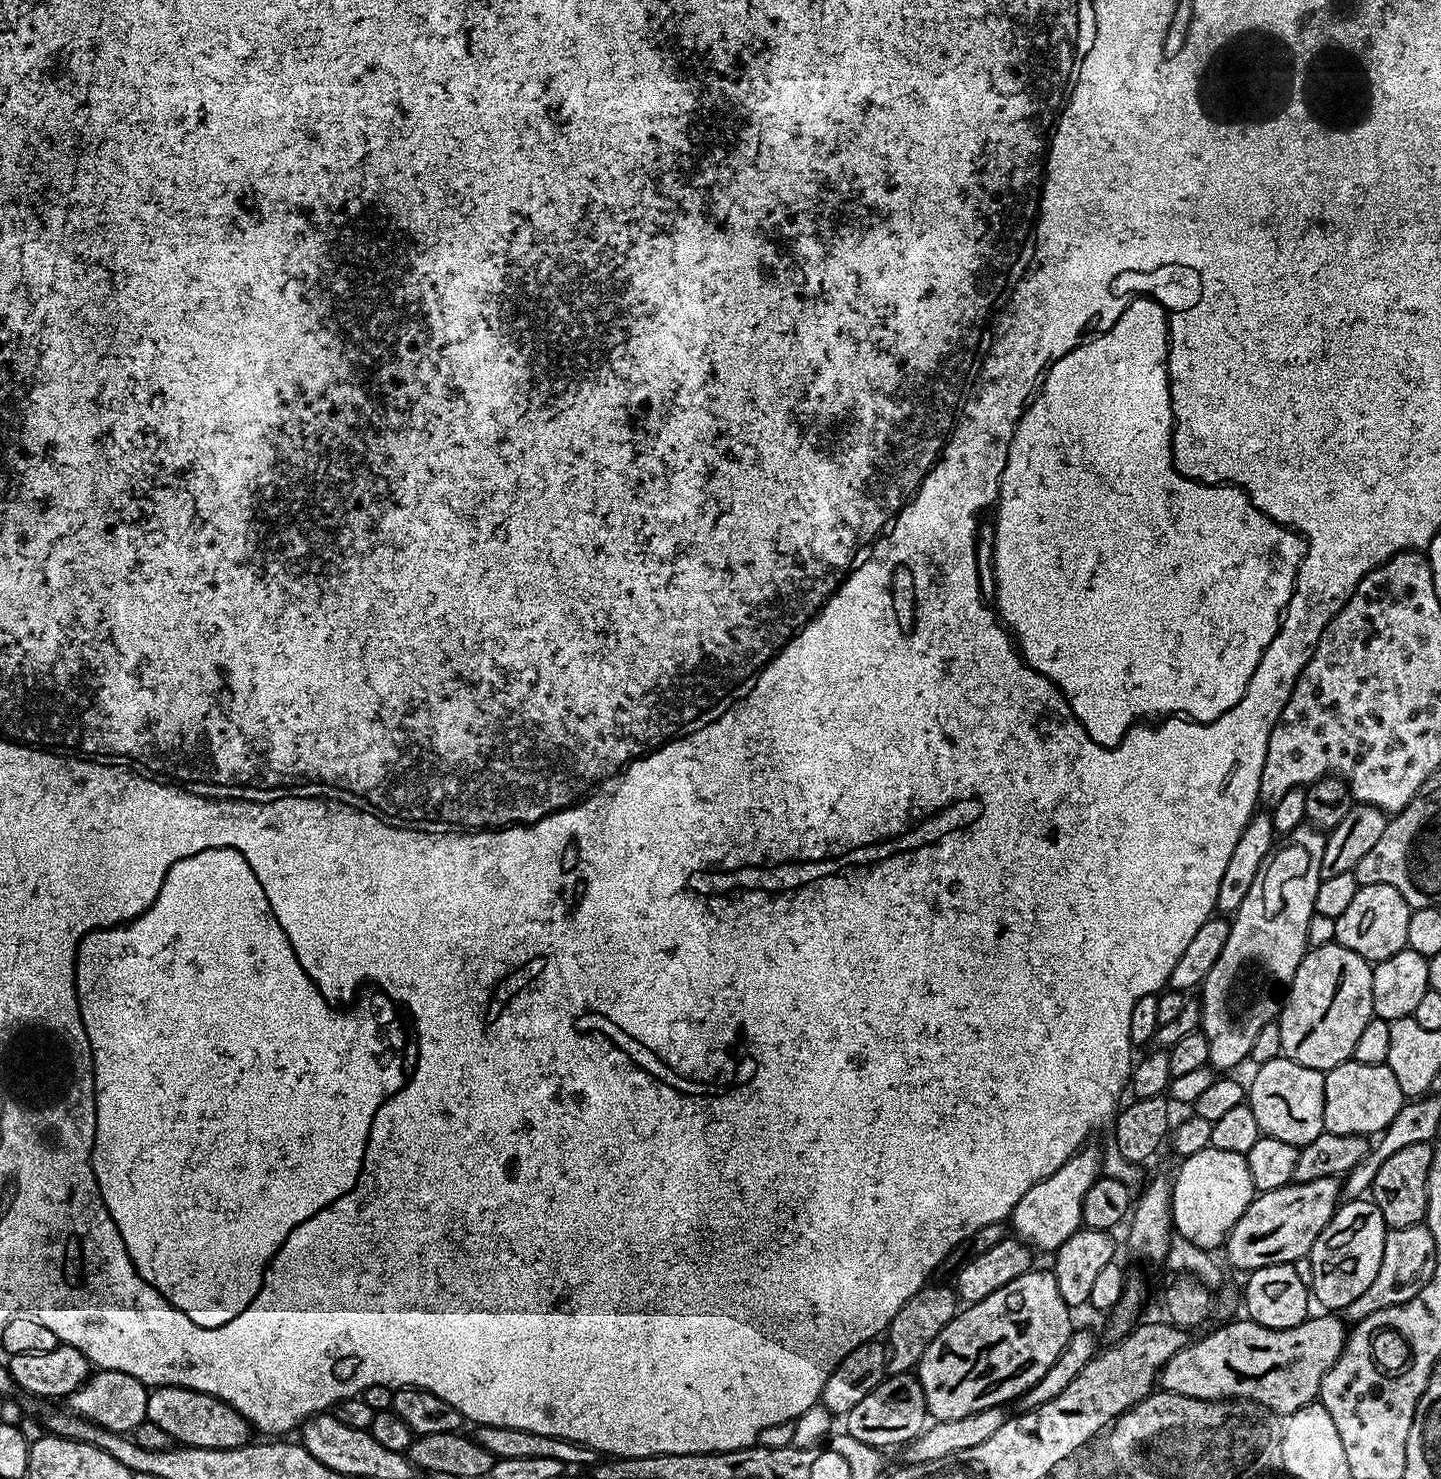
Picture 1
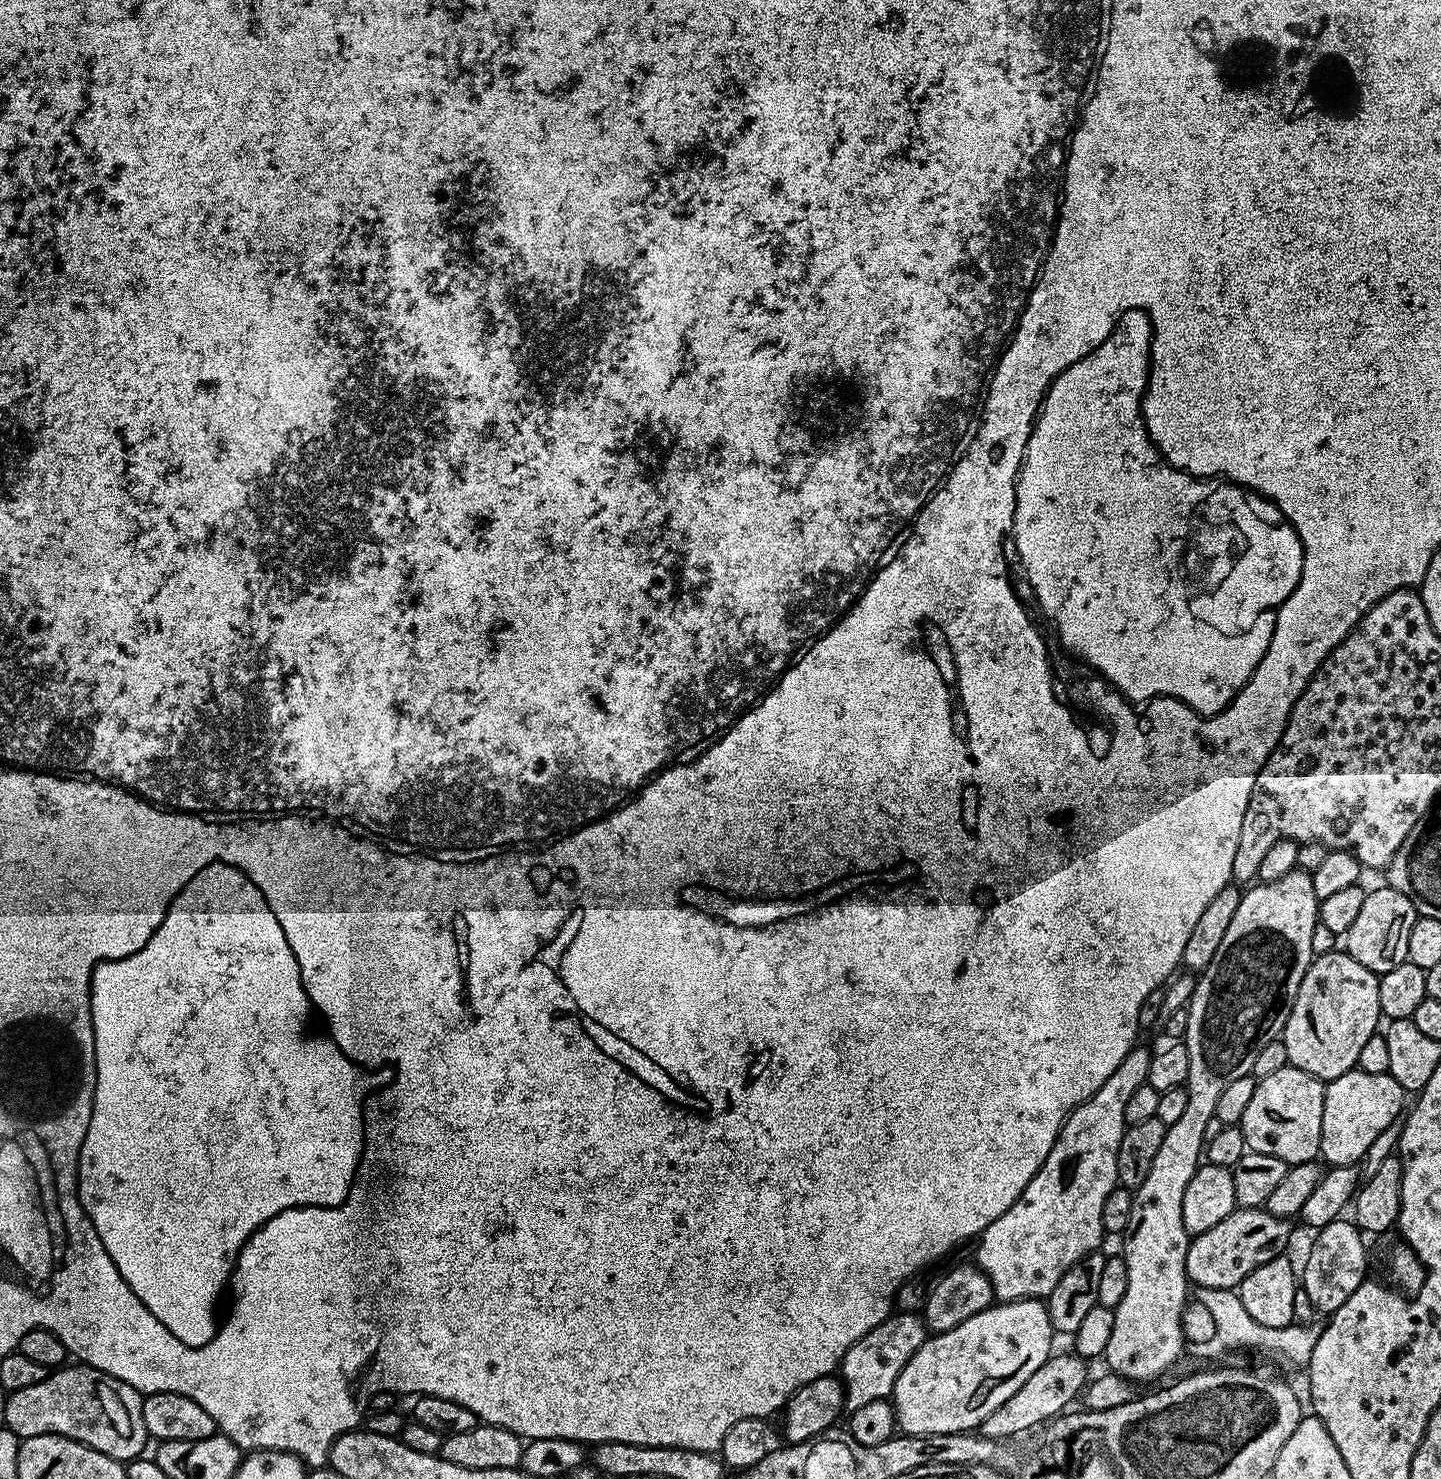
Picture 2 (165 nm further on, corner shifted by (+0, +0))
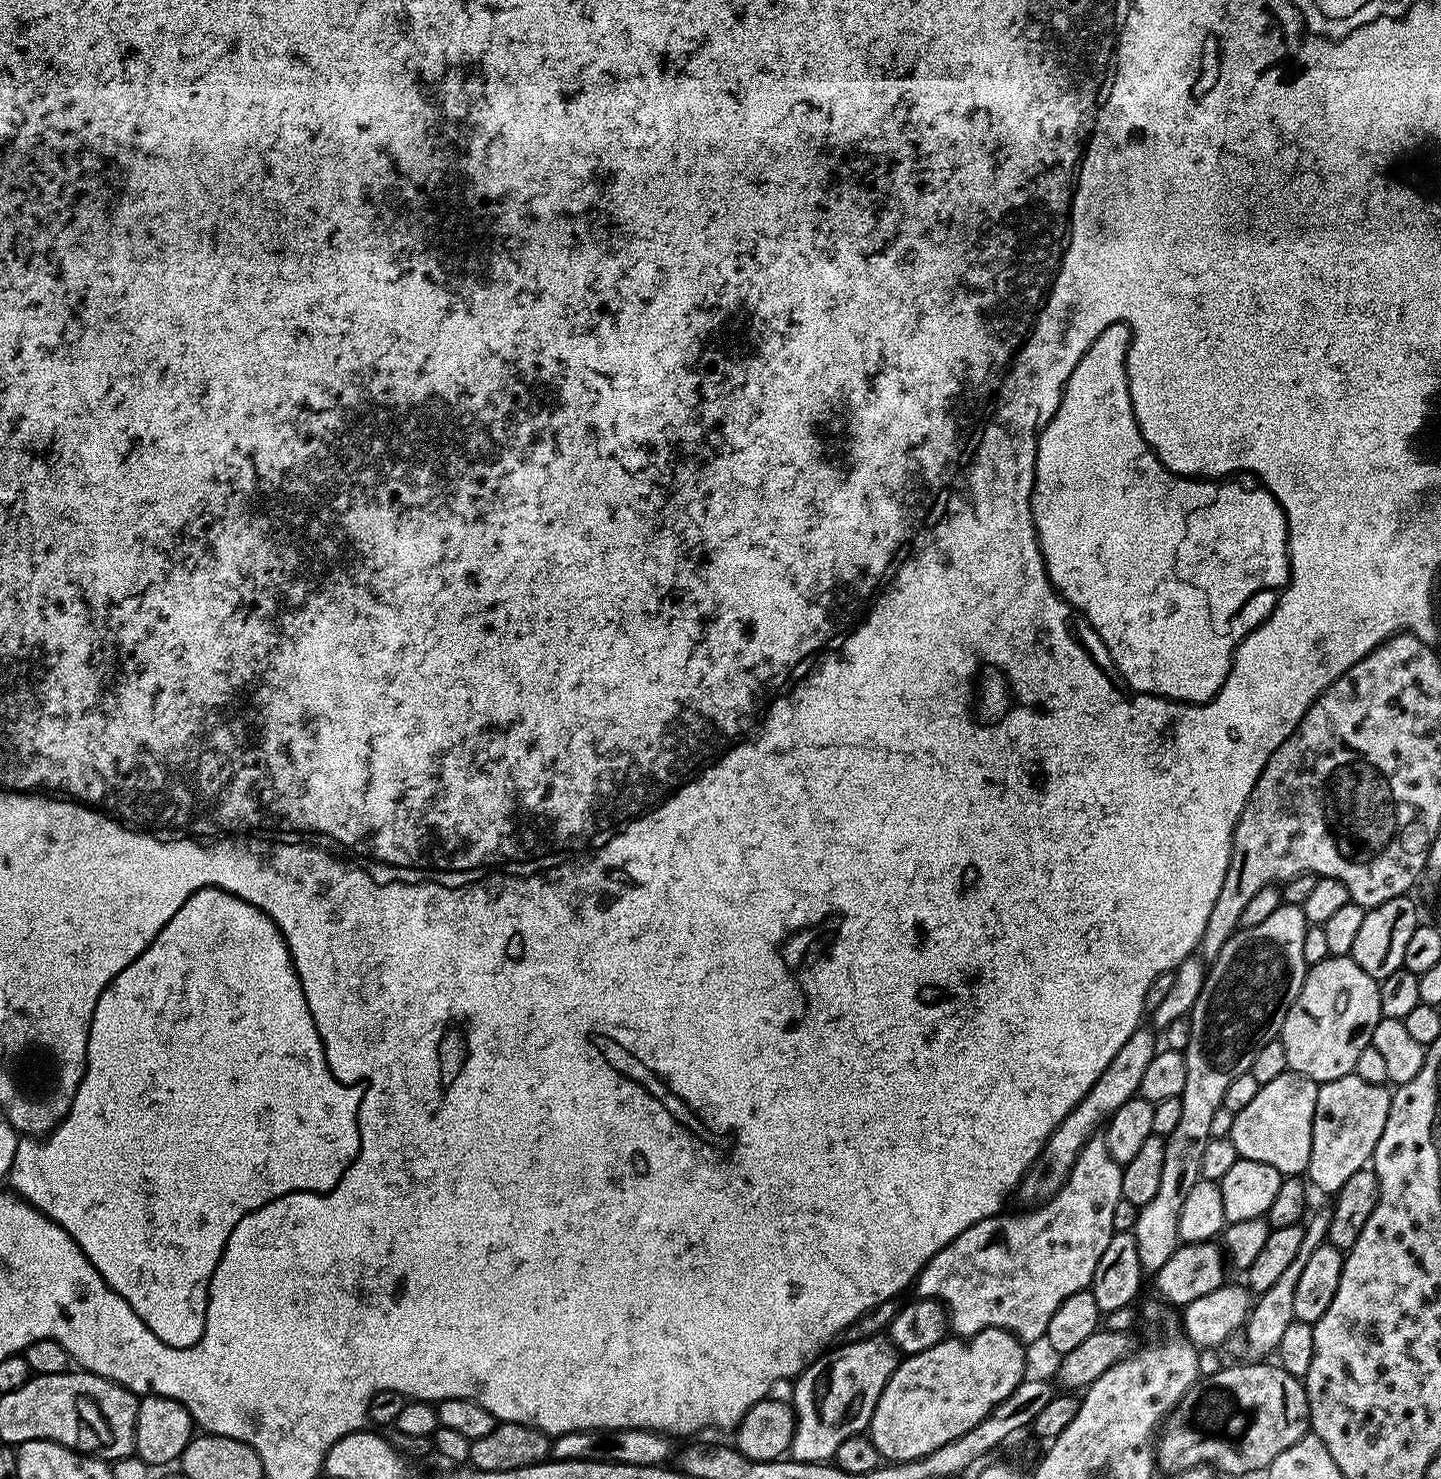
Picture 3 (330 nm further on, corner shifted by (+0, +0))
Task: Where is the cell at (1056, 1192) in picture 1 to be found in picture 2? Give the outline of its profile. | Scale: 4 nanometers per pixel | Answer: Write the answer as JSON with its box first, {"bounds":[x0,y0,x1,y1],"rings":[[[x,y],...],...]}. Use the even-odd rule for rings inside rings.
{"bounds":[974,1044,1152,1301],"rings":[[[1142,1044],[1133,1045],[1126,1058],[1122,1060],[1118,1070],[1094,1090],[1094,1094],[1086,1102],[1078,1105],[1070,1115],[1064,1119],[1062,1130],[1038,1174],[1022,1190],[1022,1194],[986,1230],[978,1237],[980,1245],[974,1248],[974,1260],[981,1272],[992,1283],[992,1294],[997,1301],[1010,1300],[1039,1300],[1047,1298],[1054,1286],[1058,1286],[1058,1278],[1070,1270],[1081,1258],[1089,1252],[1095,1252],[1101,1247],[1100,1239],[1105,1239],[1102,1210],[1107,1198],[1118,1187],[1118,1150],[1122,1143],[1126,1129],[1126,1101],[1138,1090],[1138,1086],[1148,1083],[1150,1062],[1152,1061],[1151,1047]]]}

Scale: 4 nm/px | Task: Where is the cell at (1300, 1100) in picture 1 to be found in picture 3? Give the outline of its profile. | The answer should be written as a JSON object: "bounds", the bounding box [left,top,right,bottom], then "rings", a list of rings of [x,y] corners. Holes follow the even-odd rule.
{"bounds":[1232,1070,1318,1177],"rings":[[[1291,1070],[1278,1074],[1274,1082],[1260,1085],[1260,1089],[1242,1110],[1236,1113],[1232,1123],[1234,1150],[1241,1160],[1250,1162],[1266,1162],[1266,1166],[1274,1166],[1281,1177],[1300,1176],[1307,1173],[1312,1149],[1312,1127],[1314,1126],[1314,1106],[1318,1098],[1317,1081],[1306,1078],[1302,1074]]]}

